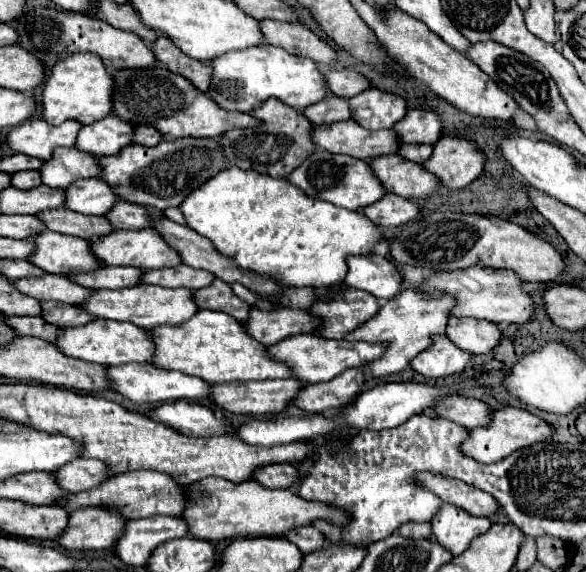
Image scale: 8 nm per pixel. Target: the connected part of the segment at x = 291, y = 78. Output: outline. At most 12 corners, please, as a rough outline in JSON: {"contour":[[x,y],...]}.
{"contour":[[274,45],[210,59],[206,97],[302,111],[326,97],[316,63]]}

